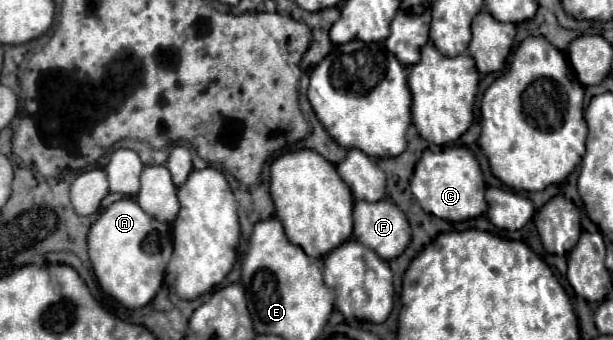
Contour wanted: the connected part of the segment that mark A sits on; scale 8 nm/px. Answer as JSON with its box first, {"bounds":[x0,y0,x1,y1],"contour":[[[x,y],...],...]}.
{"bounds":[88,198,172,308],"contour":[[[122,198],[114,202],[110,208],[106,208],[100,214],[100,218],[90,226],[90,232],[88,232],[88,256],[90,256],[94,274],[98,278],[98,284],[106,294],[116,298],[126,308],[142,308],[156,296],[156,292],[163,285],[170,254],[172,254],[170,224],[158,222],[156,218],[146,214],[134,198]]]}

